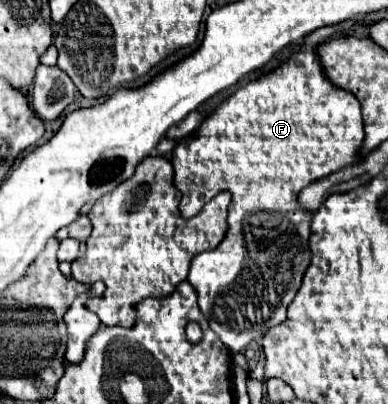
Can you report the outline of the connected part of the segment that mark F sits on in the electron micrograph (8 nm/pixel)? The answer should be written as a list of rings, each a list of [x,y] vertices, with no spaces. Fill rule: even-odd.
[[[345,25],[325,27],[307,35],[305,43],[291,55],[291,59],[259,79],[239,87],[215,111],[211,111],[209,117],[205,117],[195,133],[181,139],[171,153],[171,163],[175,169],[173,183],[183,195],[179,205],[183,217],[197,215],[199,209],[219,191],[231,191],[233,195],[227,217],[227,235],[213,251],[195,255],[187,277],[187,281],[197,289],[201,313],[207,317],[209,327],[219,335],[231,355],[243,351],[251,341],[259,341],[269,327],[281,323],[285,319],[287,305],[293,301],[301,285],[303,273],[311,259],[311,215],[299,209],[299,191],[311,181],[323,179],[329,173],[359,161],[359,147],[363,141],[361,105],[351,91],[335,87],[323,77],[321,65],[313,53],[317,39],[327,39],[341,29],[345,29]]]

